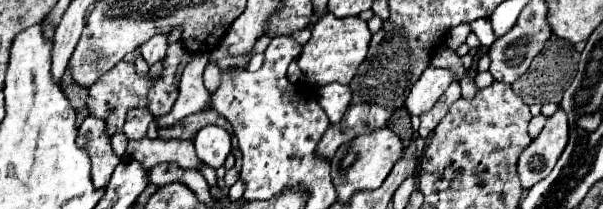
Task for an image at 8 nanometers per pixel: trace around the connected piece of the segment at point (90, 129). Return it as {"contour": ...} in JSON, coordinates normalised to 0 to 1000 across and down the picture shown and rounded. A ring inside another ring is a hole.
{"contour":[[[146,555],[129,612],[129,699],[136,699],[153,775],[156,900],[172,900],[199,756],[182,708],[182,651],[172,641],[172,574]]]}

